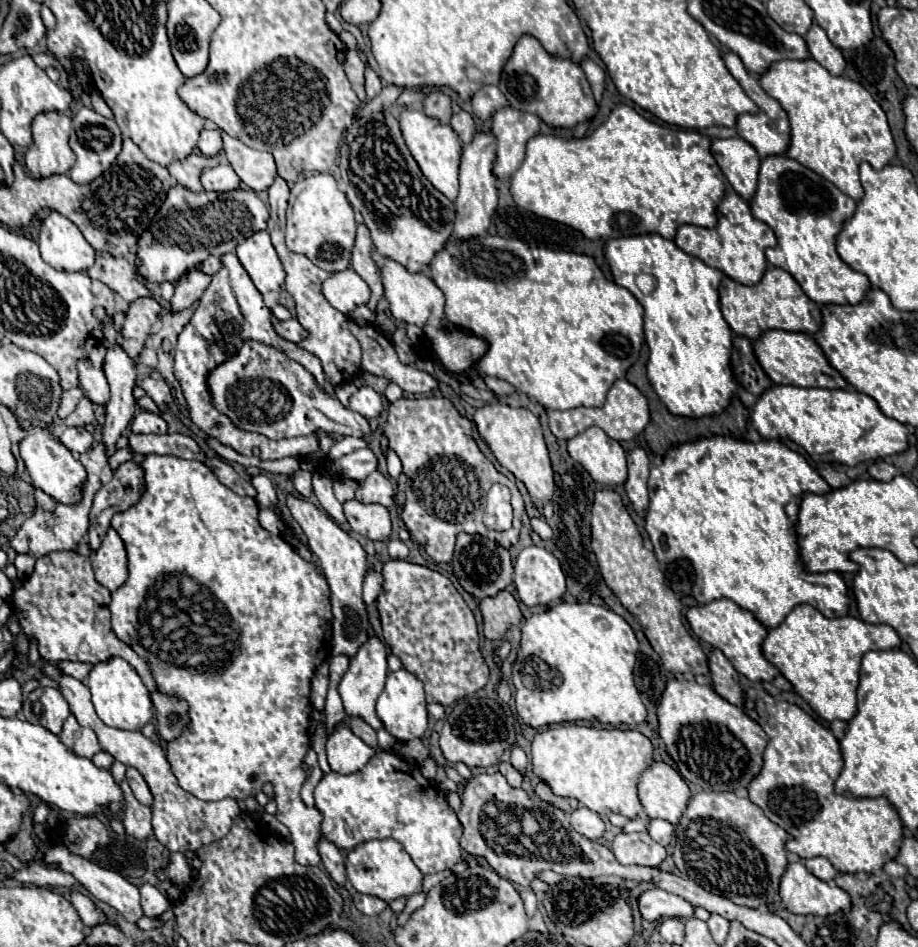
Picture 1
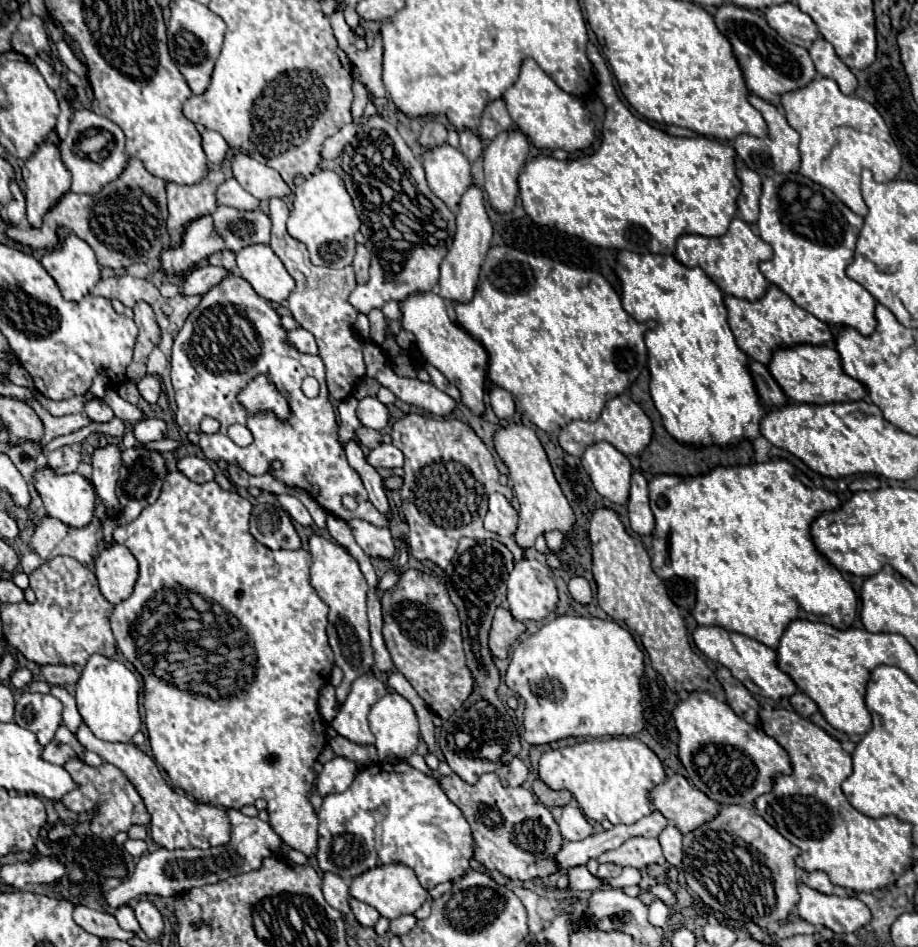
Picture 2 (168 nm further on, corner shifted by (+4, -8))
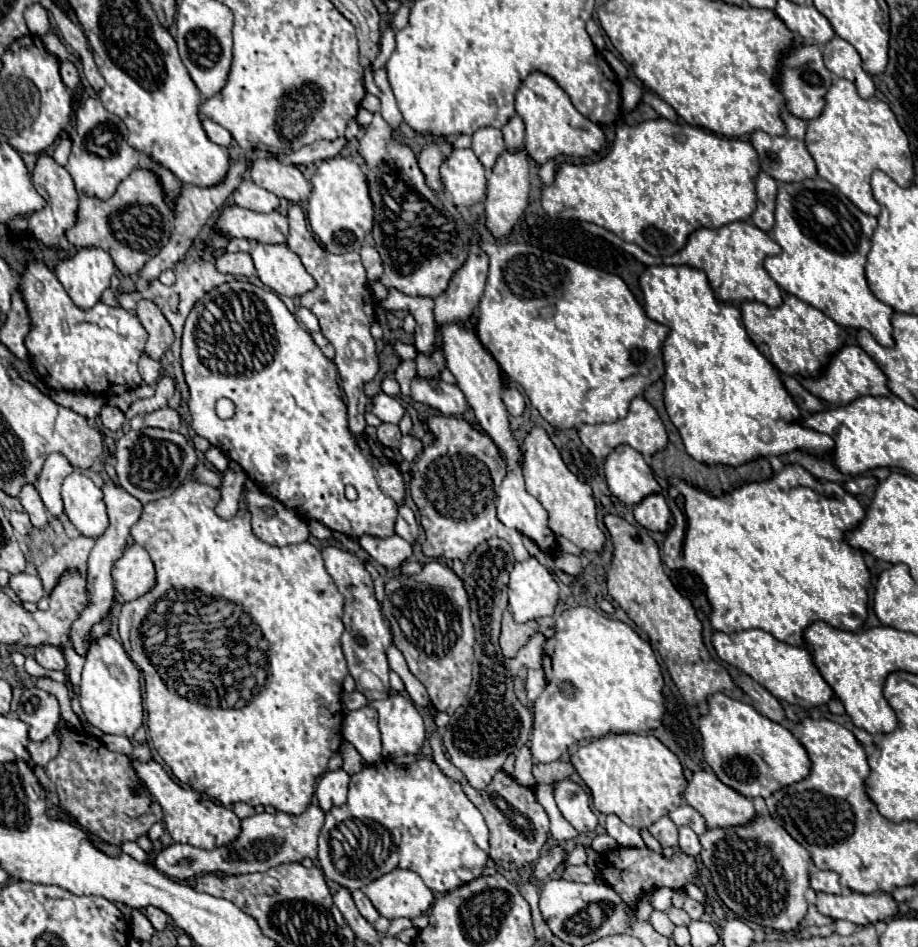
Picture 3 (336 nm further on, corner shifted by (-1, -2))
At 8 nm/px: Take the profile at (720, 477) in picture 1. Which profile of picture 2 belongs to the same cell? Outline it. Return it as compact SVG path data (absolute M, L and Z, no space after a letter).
M779 459L779 461L769 461L769 463L755 463L755 465L745 465L745 467L717 467L707 475L699 475L699 477L677 477L677 475L655 475L653 481L649 483L649 493L651 493L651 507L667 507L669 511L669 559L671 559L671 567L675 571L675 575L685 577L689 581L693 581L695 589L697 589L697 605L693 609L693 617L699 625L703 627L721 627L725 631L735 631L735 633L743 633L751 639L757 639L761 643L765 643L767 647L777 649L779 647L779 639L783 635L783 631L787 629L787 625L795 619L809 619L809 621L821 621L827 623L835 629L849 629L853 619L857 617L857 595L853 591L853 587L843 579L841 571L837 567L833 567L815 547L813 537L811 537L811 523L827 511L837 511L841 507L839 497L835 497L835 493L831 493L829 489L819 489L813 485L813 481L809 477L805 477L803 473L799 473L789 461Z

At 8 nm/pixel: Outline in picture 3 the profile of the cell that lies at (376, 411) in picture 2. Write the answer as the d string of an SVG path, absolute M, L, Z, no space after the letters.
M378 393L376 397L372 397L372 413L386 423L398 423L404 417L404 407L400 405L398 399L386 395L386 393Z

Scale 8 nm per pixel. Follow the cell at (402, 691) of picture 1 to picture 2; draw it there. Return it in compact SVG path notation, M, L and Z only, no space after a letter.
M387 693L369 713L369 727L375 735L375 747L380 762L407 761L419 745L419 723L413 705L399 693Z

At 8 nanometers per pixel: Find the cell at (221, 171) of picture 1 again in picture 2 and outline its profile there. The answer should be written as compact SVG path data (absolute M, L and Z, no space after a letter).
M227 179L219 189L217 189L217 201L227 207L235 207L241 211L255 211L259 209L259 199L249 195L235 179Z

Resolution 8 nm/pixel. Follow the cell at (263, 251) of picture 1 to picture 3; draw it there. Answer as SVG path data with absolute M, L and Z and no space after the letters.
M254 243L250 257L260 281L278 295L300 297L316 287L312 275L306 273L298 255L292 253L286 245Z

